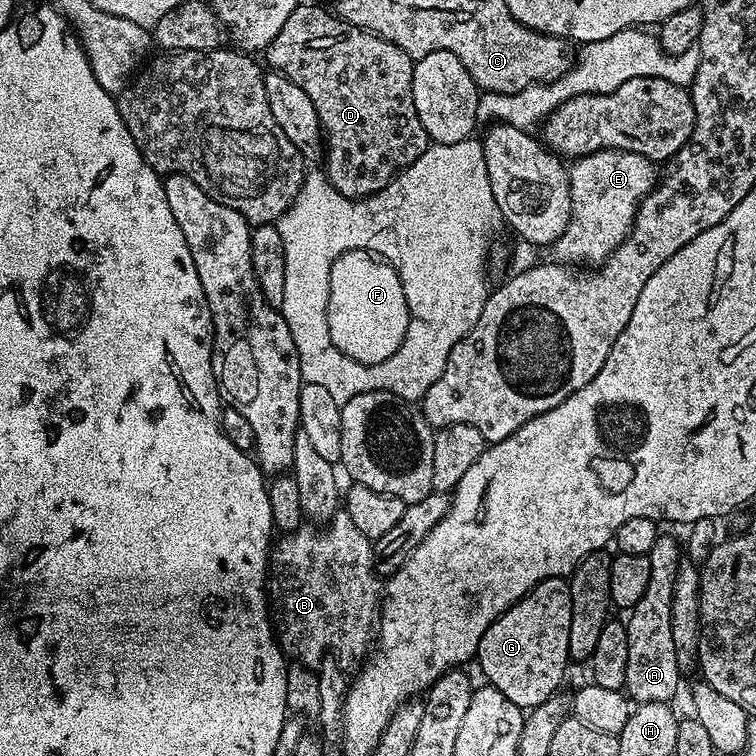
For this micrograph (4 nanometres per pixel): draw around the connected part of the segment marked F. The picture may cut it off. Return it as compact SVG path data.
M348 249L332 263L328 279L327 328L330 330L331 341L340 353L362 365L384 362L397 352L398 346L405 340L410 320L402 282L387 261L379 260L364 249Z

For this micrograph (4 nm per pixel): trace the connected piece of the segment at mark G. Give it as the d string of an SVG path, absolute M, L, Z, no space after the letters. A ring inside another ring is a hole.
M555 576L536 584L482 634L474 657L491 687L497 688L521 710L531 710L561 691L564 671L570 667L570 614L568 580Z

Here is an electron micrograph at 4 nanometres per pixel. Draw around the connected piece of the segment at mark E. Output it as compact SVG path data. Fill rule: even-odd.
M603 148L575 157L567 165L570 182L570 222L550 245L551 259L565 266L599 266L632 233L636 211L657 187L657 165L642 154Z

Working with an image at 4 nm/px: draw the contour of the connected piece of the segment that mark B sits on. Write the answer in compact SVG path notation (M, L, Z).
M343 510L336 512L323 526L317 526L315 523L308 522L301 527L295 528L292 532L283 533L279 538L281 540L278 541L279 539L277 539L270 548L268 574L266 577L266 595L270 609L270 623L274 629L274 635L279 643L281 653L288 658L293 656L296 659L293 661L299 662L304 666L316 666L329 654L344 662L345 660L363 661L370 645L373 643L374 625L377 623L378 609L382 604L382 580L376 571L373 541L368 540L366 534L362 534L362 530L358 530L358 526L354 526L354 522L350 522L350 514Z

